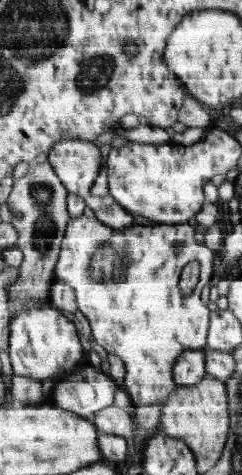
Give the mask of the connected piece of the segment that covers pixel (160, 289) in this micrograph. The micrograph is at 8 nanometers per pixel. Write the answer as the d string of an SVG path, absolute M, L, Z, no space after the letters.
M82 215L69 220L54 278L74 287L79 310L90 322L95 342L124 362L123 388L135 407L168 402L179 387L174 380L177 358L186 351L200 351L207 346L213 306L202 302L202 290L217 278L219 255L196 240L197 229L190 223L154 223L114 230L96 217Z

